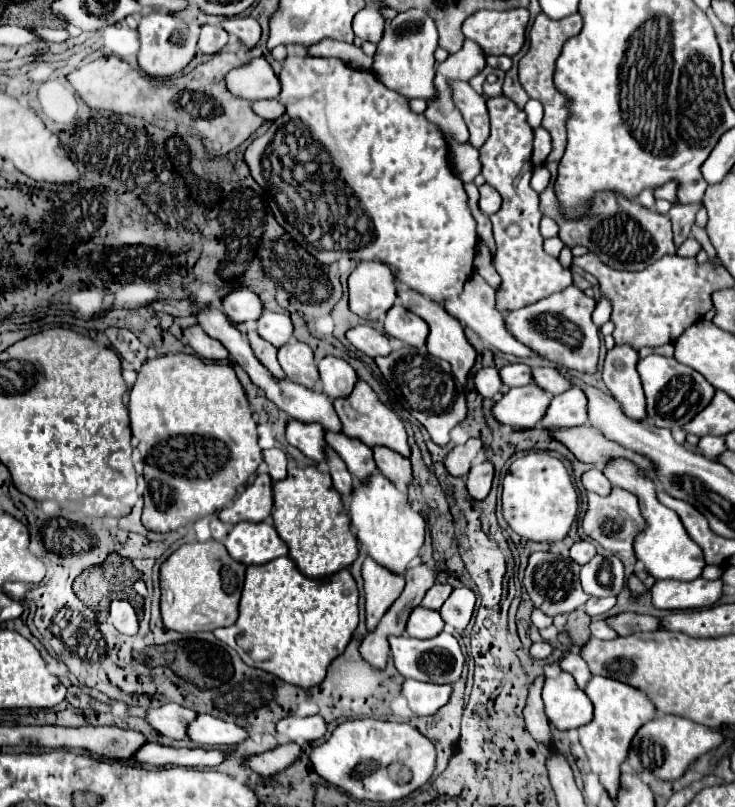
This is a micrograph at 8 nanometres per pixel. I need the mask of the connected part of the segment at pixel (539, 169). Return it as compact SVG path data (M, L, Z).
M536 166L534 176L532 176L532 188L540 194L546 186L550 184L550 172L546 166Z

